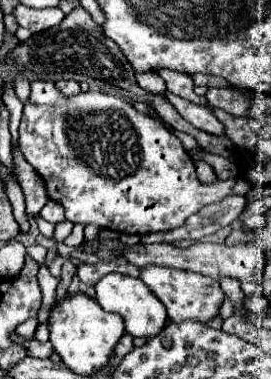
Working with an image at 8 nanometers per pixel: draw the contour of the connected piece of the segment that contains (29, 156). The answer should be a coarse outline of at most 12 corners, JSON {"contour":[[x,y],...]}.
{"contour":[[32,79],[20,151],[72,223],[146,235],[246,195],[172,129]]}

